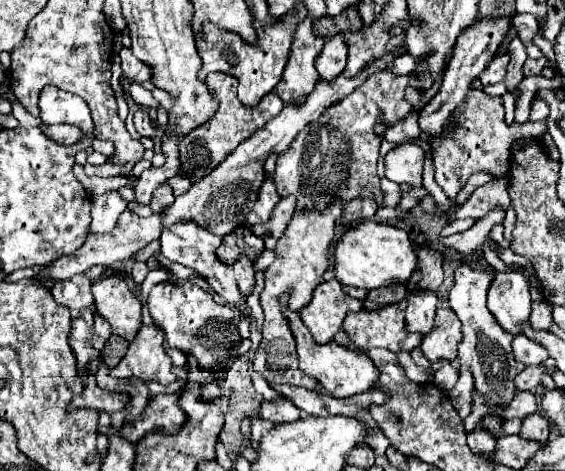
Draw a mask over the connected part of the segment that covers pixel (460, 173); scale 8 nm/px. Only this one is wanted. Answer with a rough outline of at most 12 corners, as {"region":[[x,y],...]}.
{"region":[[472,90],[458,130],[434,142],[436,182],[456,198],[470,174],[510,170],[514,138],[500,96]]}

